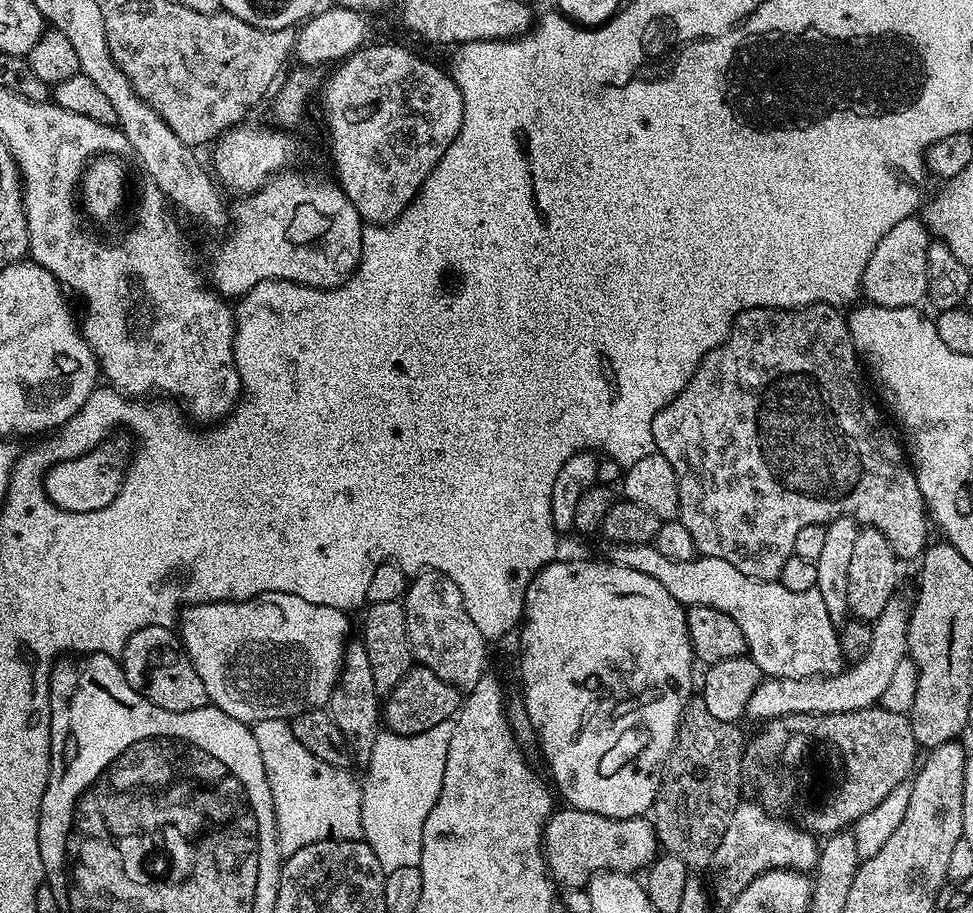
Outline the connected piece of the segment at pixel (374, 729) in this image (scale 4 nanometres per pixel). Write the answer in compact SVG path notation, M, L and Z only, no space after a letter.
M352 642L345 647L343 671L336 679L326 711L334 718L338 730L342 730L353 757L357 761L367 762L374 750L374 742L382 730L382 696L374 686L374 674L370 674L370 658L363 643Z

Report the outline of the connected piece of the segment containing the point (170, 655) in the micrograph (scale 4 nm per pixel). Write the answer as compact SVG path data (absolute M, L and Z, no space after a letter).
M146 626L130 634L119 661L120 667L124 669L126 682L130 682L130 686L134 686L134 690L138 690L142 698L154 702L154 706L175 712L209 707L206 686L202 686L202 678L198 678L194 662L190 662L179 635L172 628Z

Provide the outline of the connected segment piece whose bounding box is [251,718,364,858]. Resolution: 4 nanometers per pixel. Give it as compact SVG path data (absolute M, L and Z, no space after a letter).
M266 718L262 722L251 725L254 742L258 742L258 750L262 753L262 766L266 770L266 782L270 784L272 799L272 818L274 821L274 842L278 846L281 857L287 858L302 846L310 846L323 840L358 840L363 837L362 830L362 798L360 797L361 781L351 776L348 768L330 766L330 762L322 762L322 758L314 758L298 738L294 738L291 723L278 718Z

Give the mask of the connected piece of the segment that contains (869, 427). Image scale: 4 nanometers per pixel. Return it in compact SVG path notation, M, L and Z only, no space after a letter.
M811 304L801 308L751 308L732 324L728 337L714 350L710 350L702 358L698 370L690 378L688 385L667 404L654 418L652 433L656 443L655 451L670 462L678 482L678 519L690 536L694 538L697 553L710 558L722 558L722 562L730 562L737 570L742 570L755 580L779 581L782 565L790 558L794 550L794 538L802 526L811 524L828 524L839 516L853 516L857 524L876 528L890 542L901 561L915 561L930 543L928 528L930 516L924 507L922 490L916 481L916 473L901 441L891 436L880 421L881 409L872 405L872 400L864 396L864 384L860 381L862 368L858 363L856 347L850 338L848 321L845 313L834 304Z

